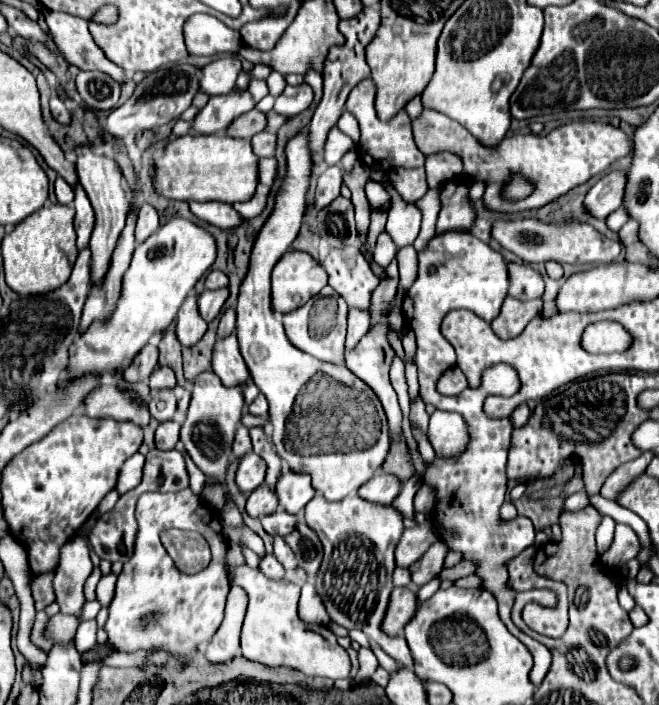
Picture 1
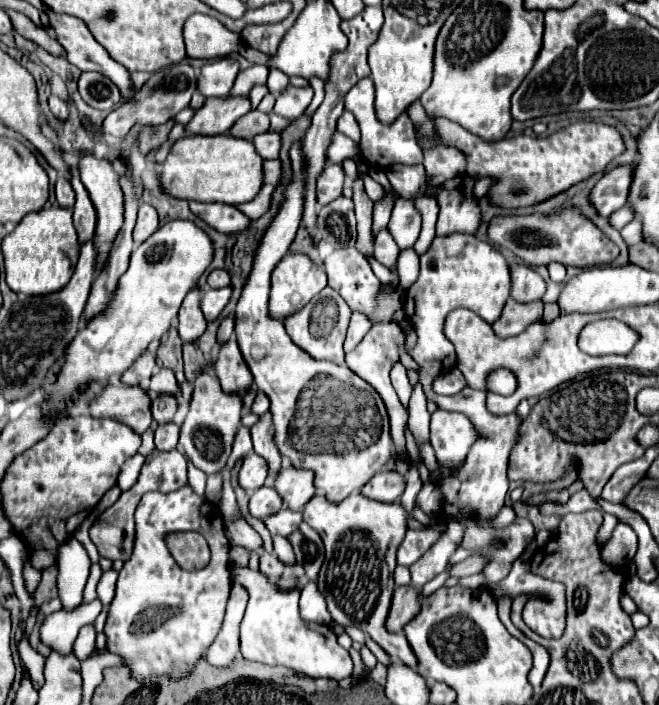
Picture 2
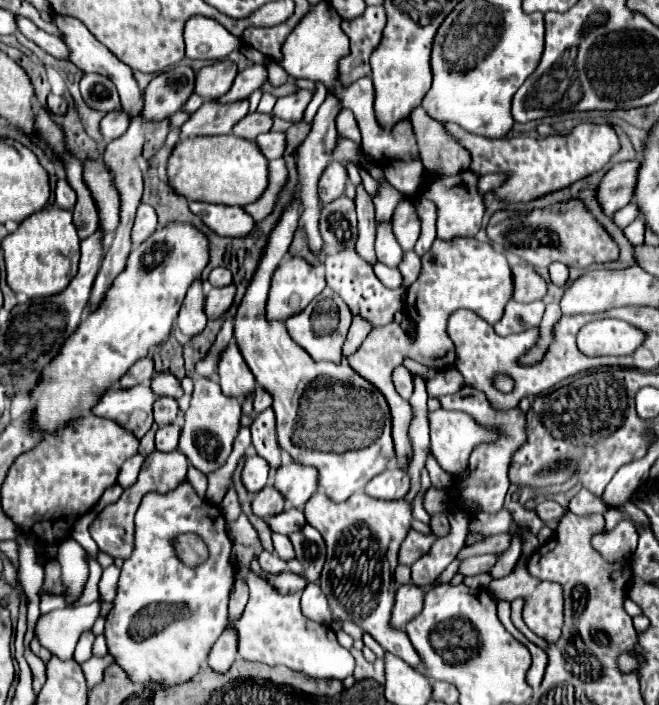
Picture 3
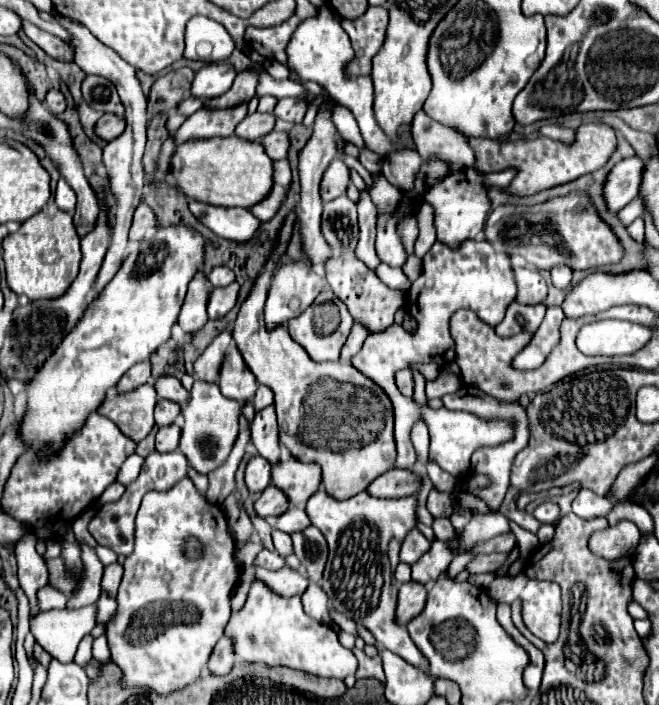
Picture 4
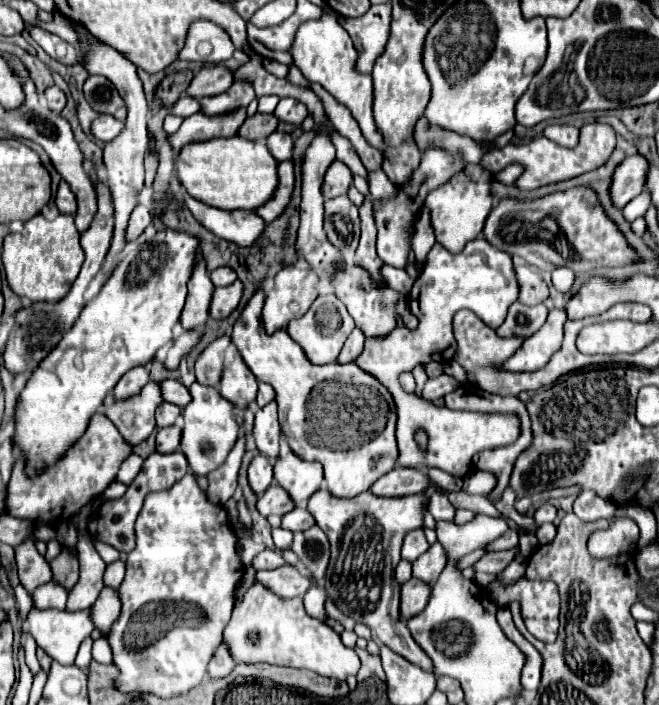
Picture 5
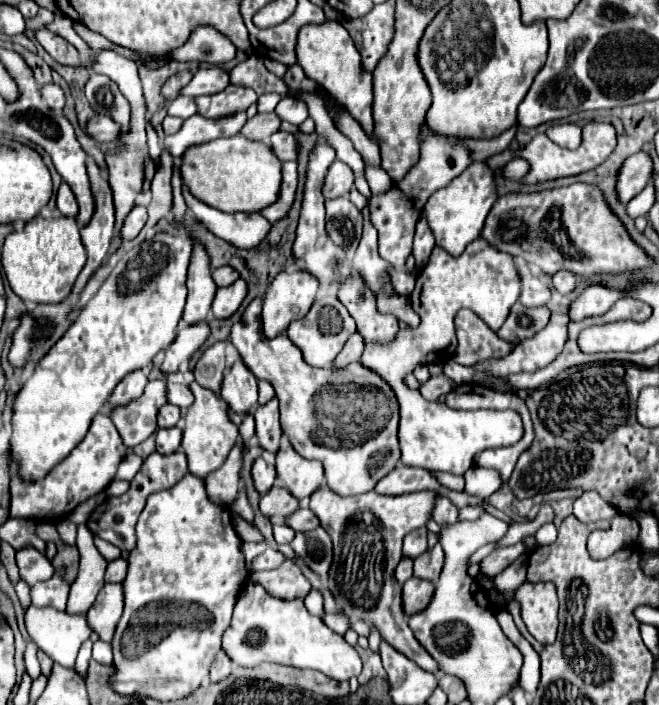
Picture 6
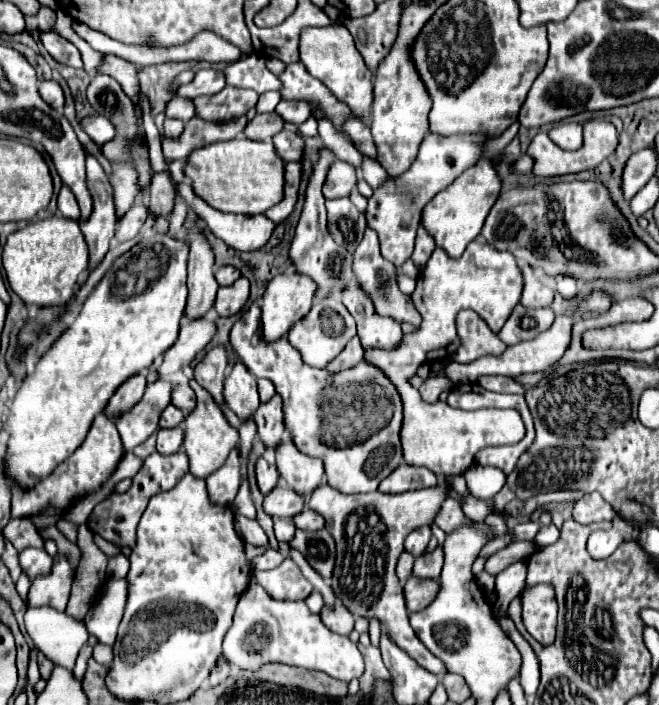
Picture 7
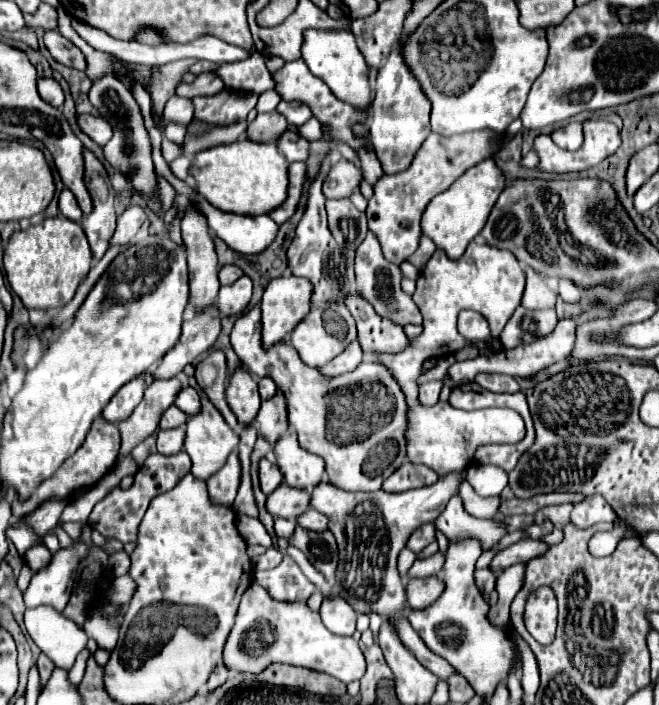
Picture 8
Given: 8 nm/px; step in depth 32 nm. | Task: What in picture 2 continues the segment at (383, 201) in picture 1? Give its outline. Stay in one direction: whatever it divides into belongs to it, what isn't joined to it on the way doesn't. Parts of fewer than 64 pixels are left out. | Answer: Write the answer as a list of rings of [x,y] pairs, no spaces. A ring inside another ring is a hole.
[[[364,174],[364,188],[366,188],[366,194],[370,196],[372,202],[378,200],[380,196],[384,196],[384,188],[378,182],[374,182],[368,174]]]

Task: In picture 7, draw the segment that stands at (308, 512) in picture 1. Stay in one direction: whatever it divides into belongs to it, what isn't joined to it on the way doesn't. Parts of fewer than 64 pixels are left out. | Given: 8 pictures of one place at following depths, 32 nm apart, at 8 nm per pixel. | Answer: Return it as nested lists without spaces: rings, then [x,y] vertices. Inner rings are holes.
[[[440,482],[434,488],[402,494],[384,494],[378,490],[368,494],[342,494],[336,488],[322,484],[312,492],[308,502],[312,510],[320,512],[326,518],[326,530],[332,532],[336,540],[336,568],[332,578],[336,598],[348,606],[356,618],[380,618],[382,628],[392,628],[396,644],[400,644],[420,666],[436,676],[448,674],[448,670],[440,658],[428,652],[408,622],[404,590],[396,576],[396,562],[404,550],[406,536],[412,530],[434,522],[450,490],[450,482]]]

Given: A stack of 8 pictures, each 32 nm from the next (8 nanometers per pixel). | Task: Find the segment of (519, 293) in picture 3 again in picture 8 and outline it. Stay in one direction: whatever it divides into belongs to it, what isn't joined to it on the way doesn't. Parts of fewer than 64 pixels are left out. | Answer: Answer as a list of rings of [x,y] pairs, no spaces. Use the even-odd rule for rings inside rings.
[[[526,270],[526,290],[522,298],[522,306],[528,310],[544,310],[544,308],[554,308],[556,306],[558,294],[550,290],[544,280],[534,272]]]

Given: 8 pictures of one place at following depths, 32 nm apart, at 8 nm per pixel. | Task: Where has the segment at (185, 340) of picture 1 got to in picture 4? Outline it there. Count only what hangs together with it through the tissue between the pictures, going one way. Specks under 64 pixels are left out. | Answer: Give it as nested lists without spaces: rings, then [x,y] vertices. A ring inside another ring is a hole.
[[[198,270],[188,284],[188,296],[178,318],[178,324],[182,326],[184,332],[198,332],[208,322],[208,314],[206,314],[208,294],[210,294],[210,282],[206,274]]]

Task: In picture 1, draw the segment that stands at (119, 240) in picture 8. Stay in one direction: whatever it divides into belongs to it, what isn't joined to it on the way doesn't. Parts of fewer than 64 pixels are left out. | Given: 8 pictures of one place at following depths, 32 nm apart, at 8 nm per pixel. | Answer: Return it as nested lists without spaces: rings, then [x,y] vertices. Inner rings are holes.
[[[142,204],[138,210],[138,222],[136,222],[136,244],[142,244],[158,226],[160,226],[158,212],[150,204]]]

